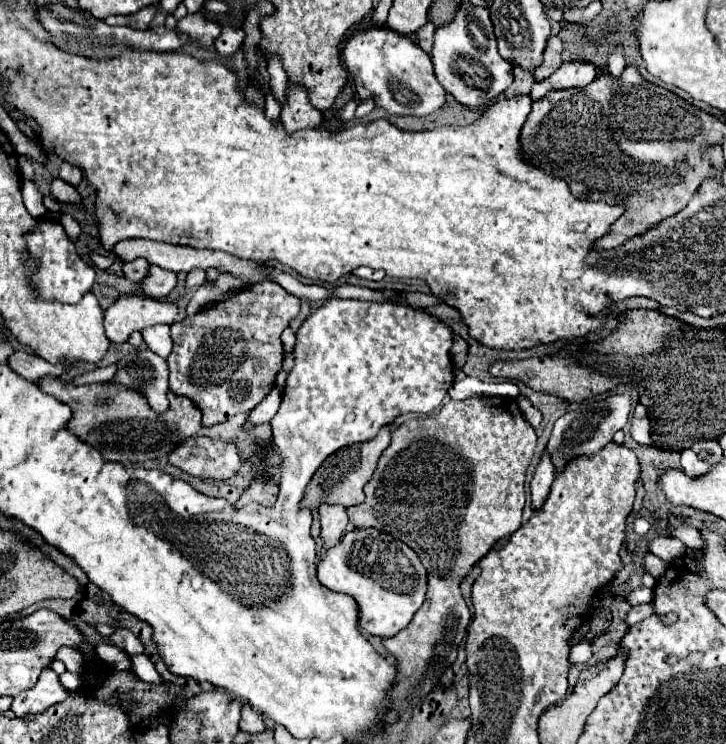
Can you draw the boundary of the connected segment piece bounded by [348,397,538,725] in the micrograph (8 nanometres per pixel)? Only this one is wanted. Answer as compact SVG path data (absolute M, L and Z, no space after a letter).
M478 397L478 399L468 399L468 401L448 401L438 413L434 415L428 415L428 417L420 417L420 419L410 419L406 423L402 423L394 433L392 433L392 443L388 445L388 449L382 453L380 461L378 461L378 467L376 467L376 473L372 477L372 481L366 485L366 501L360 503L360 505L354 505L352 509L348 509L348 517L350 521L354 523L354 527L374 527L374 529L380 529L380 531L386 531L390 533L392 537L398 537L400 541L404 541L406 545L410 545L422 565L426 567L428 571L428 597L424 601L424 605L416 611L414 619L410 621L408 629L402 629L398 635L394 637L388 637L384 639L384 649L396 659L396 669L398 669L398 675L396 675L396 685L390 689L390 711L384 713L384 723L396 723L402 719L402 713L412 713L416 709L416 705L440 683L440 677L442 673L456 661L456 653L458 653L458 645L460 641L464 639L466 635L466 627L472 619L464 599L462 599L462 593L460 593L460 581L464 579L464 575L492 549L492 545L502 539L502 537L508 537L512 535L518 527L520 527L520 521L522 521L522 507L524 507L524 477L526 477L526 469L530 465L530 459L534 455L534 449L537 445L536 431L532 429L532 425L522 417L522 411L516 403L516 399L504 399L504 397Z

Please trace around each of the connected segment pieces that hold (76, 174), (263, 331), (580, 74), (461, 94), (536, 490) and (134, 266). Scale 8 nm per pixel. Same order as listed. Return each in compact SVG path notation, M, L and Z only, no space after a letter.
M62 163L62 167L60 167L60 173L58 173L58 177L60 177L62 181L70 183L72 187L78 187L78 185L80 185L80 181L82 181L82 171L80 171L78 167L74 167L74 165Z
M262 281L174 323L170 327L174 349L166 359L170 389L192 399L202 409L206 427L224 423L236 413L252 411L274 387L284 361L280 335L298 311L298 297L274 281Z
M568 61L554 75L550 75L548 79L536 81L532 85L530 97L532 97L532 101L538 101L538 99L544 99L546 93L550 93L550 91L586 87L594 77L596 77L596 67L592 63Z
M486 7L458 9L456 21L444 29L436 29L432 63L438 83L464 107L484 107L496 101L512 83L512 67L500 57L496 37Z
M548 453L542 455L542 461L538 463L534 477L530 481L530 491L532 491L532 511L540 511L548 493L550 493L550 485L554 481L554 469L552 469L552 461L548 461Z
M134 259L134 261L124 263L124 275L134 283L140 283L148 275L148 269L150 269L150 265L144 259Z

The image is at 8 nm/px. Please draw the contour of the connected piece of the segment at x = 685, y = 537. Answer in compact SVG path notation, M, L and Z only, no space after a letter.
M680 525L680 527L672 529L670 535L676 537L676 539L680 539L690 549L698 549L700 545L704 545L704 541L700 539L700 533L694 527L690 527L690 525Z

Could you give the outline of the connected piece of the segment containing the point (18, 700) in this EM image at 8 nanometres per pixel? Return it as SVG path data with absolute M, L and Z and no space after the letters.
M44 669L40 681L32 689L18 693L14 697L12 711L18 717L28 717L28 715L44 713L48 707L62 703L66 699L68 699L68 689L64 689L58 675L52 669Z

